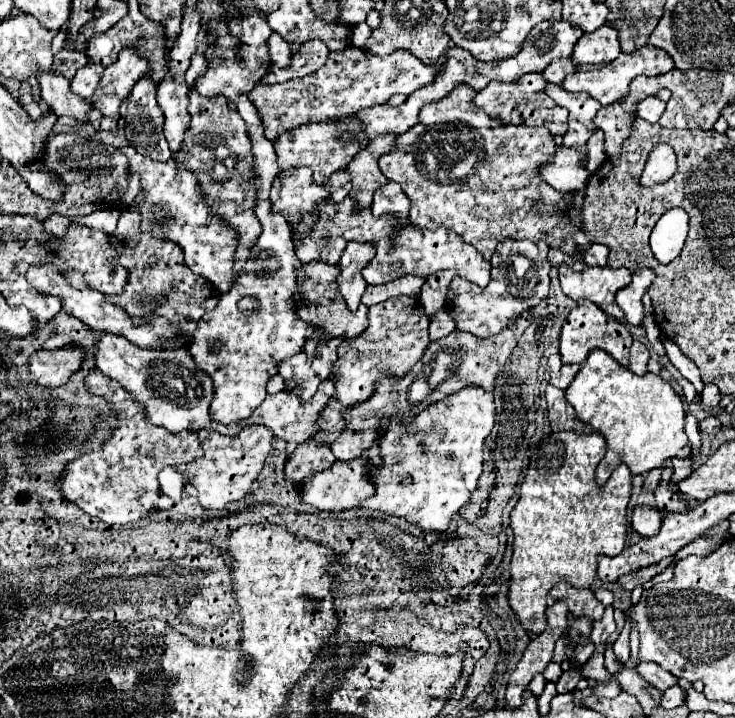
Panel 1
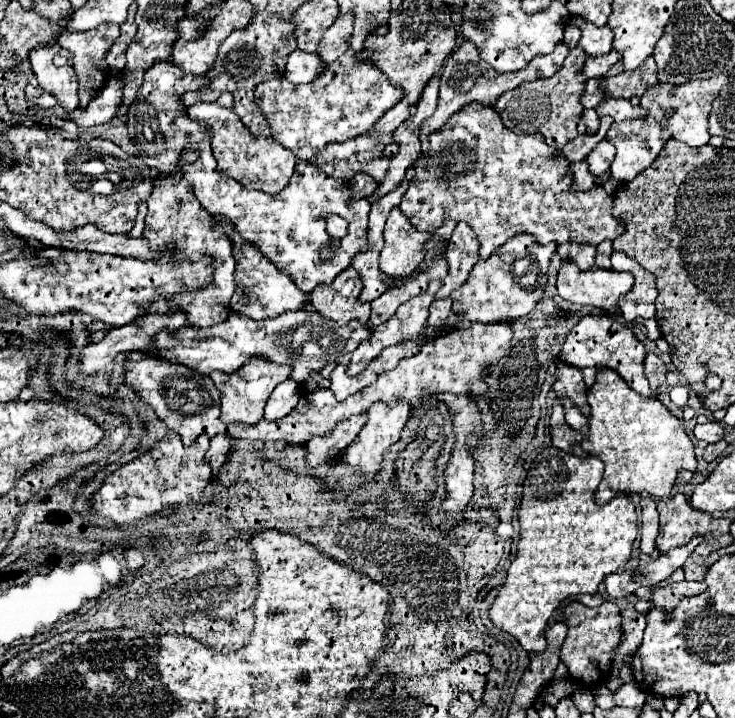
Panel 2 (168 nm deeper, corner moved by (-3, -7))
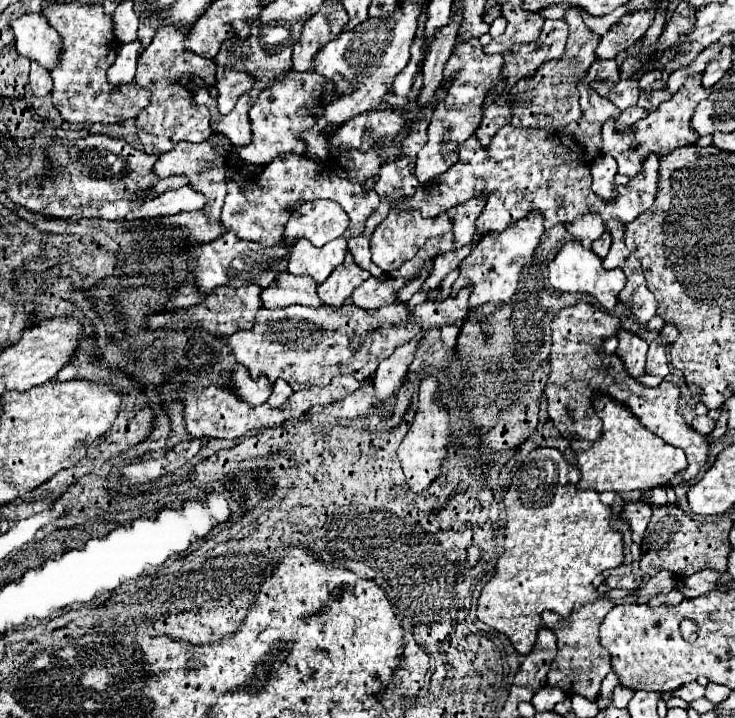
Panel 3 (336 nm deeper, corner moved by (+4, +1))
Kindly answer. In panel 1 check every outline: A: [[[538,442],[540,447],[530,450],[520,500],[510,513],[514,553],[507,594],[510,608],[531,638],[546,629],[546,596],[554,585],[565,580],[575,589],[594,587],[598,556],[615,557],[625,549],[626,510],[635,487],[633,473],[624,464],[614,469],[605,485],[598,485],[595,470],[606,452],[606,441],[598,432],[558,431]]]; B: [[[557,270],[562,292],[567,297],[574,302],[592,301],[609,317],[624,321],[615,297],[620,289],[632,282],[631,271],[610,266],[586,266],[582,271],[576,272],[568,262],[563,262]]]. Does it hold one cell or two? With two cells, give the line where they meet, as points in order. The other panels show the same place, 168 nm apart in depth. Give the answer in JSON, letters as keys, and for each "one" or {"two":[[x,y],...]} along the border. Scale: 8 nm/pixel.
{"A":"one","B":"one"}

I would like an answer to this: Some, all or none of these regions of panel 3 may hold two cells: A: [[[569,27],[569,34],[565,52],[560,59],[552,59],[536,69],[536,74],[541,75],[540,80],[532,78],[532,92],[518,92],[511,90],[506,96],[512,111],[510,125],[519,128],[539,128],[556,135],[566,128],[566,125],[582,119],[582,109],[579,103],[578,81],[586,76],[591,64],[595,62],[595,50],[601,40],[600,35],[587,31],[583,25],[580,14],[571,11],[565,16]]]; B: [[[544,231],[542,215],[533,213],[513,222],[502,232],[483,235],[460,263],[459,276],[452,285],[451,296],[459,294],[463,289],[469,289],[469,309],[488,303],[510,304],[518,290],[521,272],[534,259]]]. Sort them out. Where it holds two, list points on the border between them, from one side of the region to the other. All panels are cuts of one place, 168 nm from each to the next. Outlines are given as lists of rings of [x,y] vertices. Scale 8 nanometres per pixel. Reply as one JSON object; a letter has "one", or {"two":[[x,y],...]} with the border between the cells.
{"A":"one","B":"one"}

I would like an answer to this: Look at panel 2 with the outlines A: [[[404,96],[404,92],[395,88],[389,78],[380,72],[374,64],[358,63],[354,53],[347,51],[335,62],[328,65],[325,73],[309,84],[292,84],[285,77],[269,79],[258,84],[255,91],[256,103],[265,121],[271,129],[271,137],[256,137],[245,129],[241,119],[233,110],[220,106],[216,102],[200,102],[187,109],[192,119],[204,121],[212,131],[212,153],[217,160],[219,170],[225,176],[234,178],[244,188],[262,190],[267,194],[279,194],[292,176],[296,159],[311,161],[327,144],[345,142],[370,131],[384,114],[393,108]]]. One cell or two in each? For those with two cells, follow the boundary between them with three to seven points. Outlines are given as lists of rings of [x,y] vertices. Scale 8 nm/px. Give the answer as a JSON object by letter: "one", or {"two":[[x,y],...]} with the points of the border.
{"A":{"two":[[271,137],[282,144],[296,158]]}}

